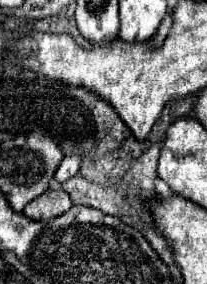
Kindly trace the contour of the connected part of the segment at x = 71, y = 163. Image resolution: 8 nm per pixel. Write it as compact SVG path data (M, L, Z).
M79 154L65 156L57 174L55 174L55 182L63 182L63 180L69 180L71 176L75 176L79 172L79 166L81 166L81 156Z

